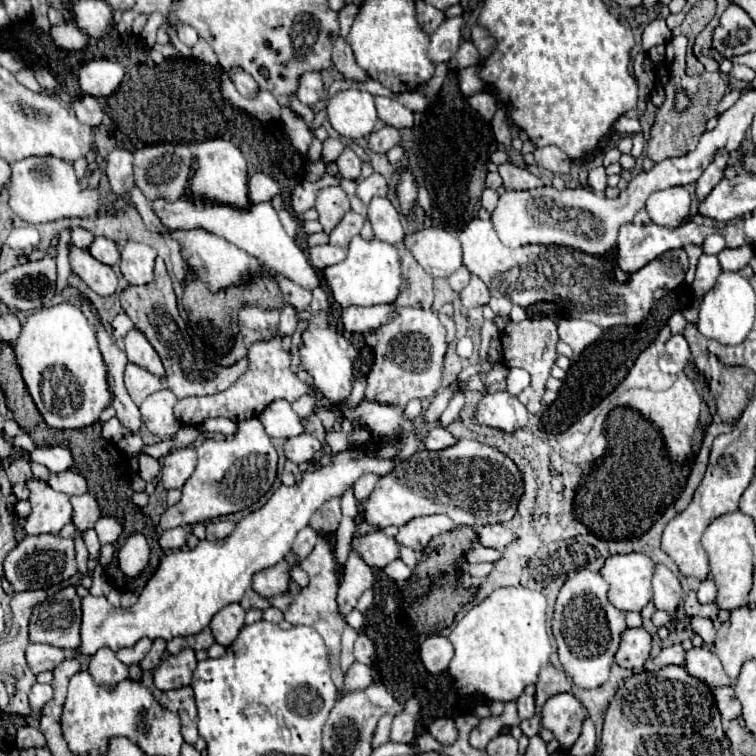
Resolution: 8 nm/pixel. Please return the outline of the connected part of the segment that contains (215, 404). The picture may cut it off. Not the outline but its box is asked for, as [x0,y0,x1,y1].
[174,336,310,426]

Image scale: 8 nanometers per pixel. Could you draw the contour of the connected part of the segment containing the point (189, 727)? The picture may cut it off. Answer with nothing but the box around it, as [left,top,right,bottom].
[158,686,198,744]

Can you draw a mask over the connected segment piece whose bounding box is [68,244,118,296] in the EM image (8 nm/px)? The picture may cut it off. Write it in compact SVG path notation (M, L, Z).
M68 244L68 252L70 252L70 266L74 274L78 274L96 294L100 296L114 294L118 286L118 278L110 266L98 262L88 250L76 248L72 244Z

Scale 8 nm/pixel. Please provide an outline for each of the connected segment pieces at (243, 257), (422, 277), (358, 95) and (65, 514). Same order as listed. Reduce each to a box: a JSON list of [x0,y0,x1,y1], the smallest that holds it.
[[164,228,278,292],[396,250,434,310],[326,88,378,140],[24,478,72,534]]

